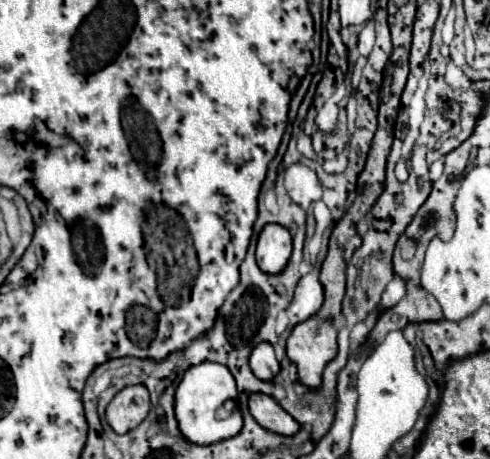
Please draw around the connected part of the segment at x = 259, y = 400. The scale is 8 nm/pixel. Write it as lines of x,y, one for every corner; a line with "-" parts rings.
252,393
252,397
248,397
248,407
252,417
268,431
280,435
294,435
300,429
294,417
288,415
272,397
264,393

